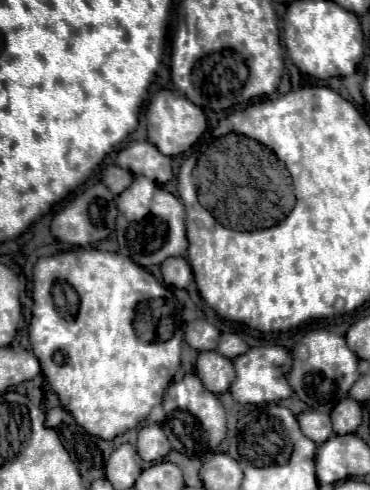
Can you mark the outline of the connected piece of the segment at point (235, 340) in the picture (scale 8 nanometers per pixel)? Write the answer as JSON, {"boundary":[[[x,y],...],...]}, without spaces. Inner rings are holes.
{"boundary":[[[227,333],[227,335],[221,335],[221,343],[217,347],[217,353],[227,357],[227,359],[235,359],[235,357],[243,355],[247,349],[249,349],[247,343],[239,335]]]}

